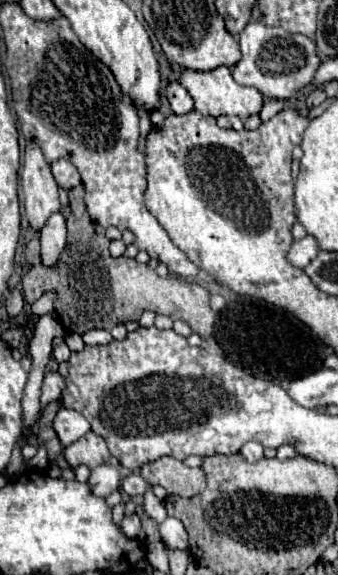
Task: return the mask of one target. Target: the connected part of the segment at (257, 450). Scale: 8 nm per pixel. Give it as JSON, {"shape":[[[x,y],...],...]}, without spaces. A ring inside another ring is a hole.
{"shape":[[[253,440],[251,442],[245,442],[239,452],[243,454],[243,458],[247,462],[257,462],[257,460],[263,458],[263,446],[259,442],[253,442]]]}

